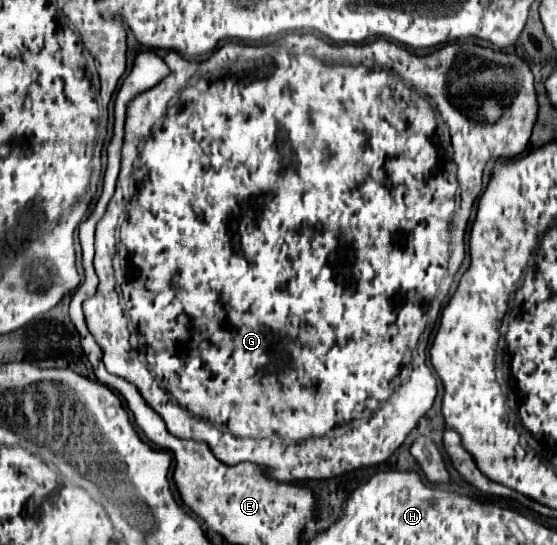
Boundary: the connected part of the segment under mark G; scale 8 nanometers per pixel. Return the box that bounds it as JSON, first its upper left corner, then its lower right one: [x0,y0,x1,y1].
[83,34,539,482]

